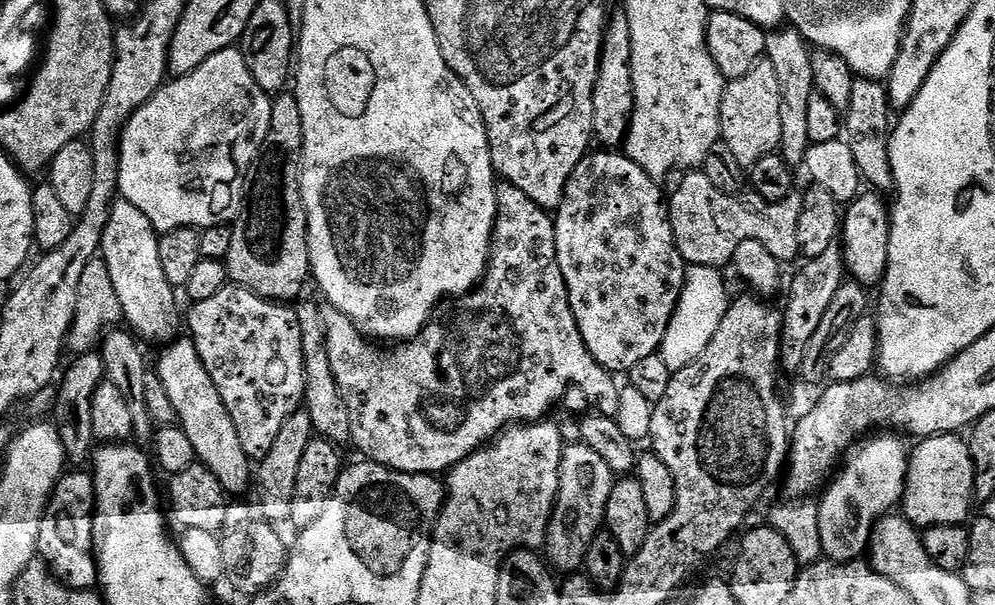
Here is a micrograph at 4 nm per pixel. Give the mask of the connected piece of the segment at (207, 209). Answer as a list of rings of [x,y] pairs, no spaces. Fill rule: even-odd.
[[[236,46],[218,50],[218,54],[206,58],[206,62],[202,62],[190,74],[169,79],[130,117],[127,124],[124,125],[124,130],[120,138],[119,195],[123,199],[131,202],[134,206],[138,206],[138,210],[142,210],[142,214],[146,214],[146,218],[150,218],[150,222],[156,227],[157,233],[160,234],[169,232],[175,228],[190,227],[201,230],[214,228],[218,224],[223,224],[231,221],[233,218],[239,217],[246,204],[246,184],[245,181],[243,184],[240,179],[244,175],[247,177],[253,171],[254,165],[261,155],[264,140],[268,136],[270,122],[272,121],[272,102],[273,97],[265,92],[263,86],[254,78],[254,74],[248,64],[247,56]]]

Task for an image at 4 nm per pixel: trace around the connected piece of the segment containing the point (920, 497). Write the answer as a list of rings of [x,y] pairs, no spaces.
[[[939,432],[936,436],[923,437],[920,445],[911,449],[902,512],[921,529],[933,528],[936,524],[959,524],[974,505],[975,464],[969,441],[960,438],[951,432]]]

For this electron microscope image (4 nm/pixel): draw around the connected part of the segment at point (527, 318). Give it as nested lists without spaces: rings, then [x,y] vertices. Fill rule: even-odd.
[[[504,182],[496,189],[496,215],[496,230],[492,234],[492,254],[488,262],[488,270],[475,289],[459,301],[460,313],[457,316],[444,316],[441,320],[433,318],[428,321],[419,336],[411,342],[400,342],[395,346],[381,346],[379,343],[369,342],[362,335],[361,329],[343,314],[337,315],[335,317],[337,320],[327,321],[330,366],[334,366],[336,381],[340,391],[344,394],[348,410],[352,413],[354,440],[360,443],[361,450],[368,455],[365,457],[371,458],[375,463],[387,464],[388,467],[397,468],[400,472],[447,473],[455,464],[467,458],[471,452],[477,451],[481,446],[487,445],[489,441],[499,436],[505,428],[521,422],[545,419],[549,415],[548,411],[555,404],[557,406],[563,401],[568,388],[580,380],[579,376],[594,368],[592,354],[574,318],[574,310],[570,306],[568,297],[568,287],[562,278],[562,270],[556,253],[556,221],[550,215],[549,209],[540,207],[518,186]]]

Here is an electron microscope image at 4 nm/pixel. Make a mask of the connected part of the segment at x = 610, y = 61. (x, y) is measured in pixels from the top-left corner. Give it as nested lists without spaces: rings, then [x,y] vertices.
[[[613,15],[604,30],[604,45],[600,51],[600,69],[594,86],[595,139],[605,149],[616,150],[628,139],[628,127],[634,114],[634,70],[632,69],[632,39],[627,15]]]

